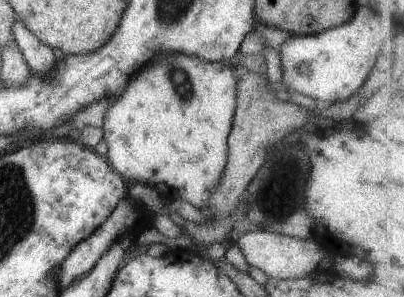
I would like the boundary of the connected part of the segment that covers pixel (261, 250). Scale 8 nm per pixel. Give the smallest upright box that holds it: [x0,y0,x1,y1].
[235,229,332,279]

